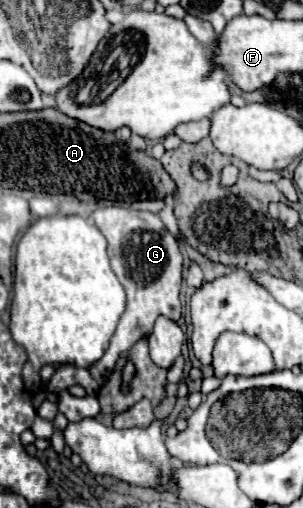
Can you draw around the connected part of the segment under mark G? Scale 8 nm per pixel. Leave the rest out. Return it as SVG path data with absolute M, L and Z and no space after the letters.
M100 207L92 213L92 221L108 241L110 263L126 291L126 311L120 317L110 347L104 357L90 367L92 377L104 381L112 373L120 353L128 351L140 337L152 333L152 325L158 315L166 315L172 321L180 319L180 285L184 257L180 253L176 237L164 227L162 219L156 213L122 207Z

